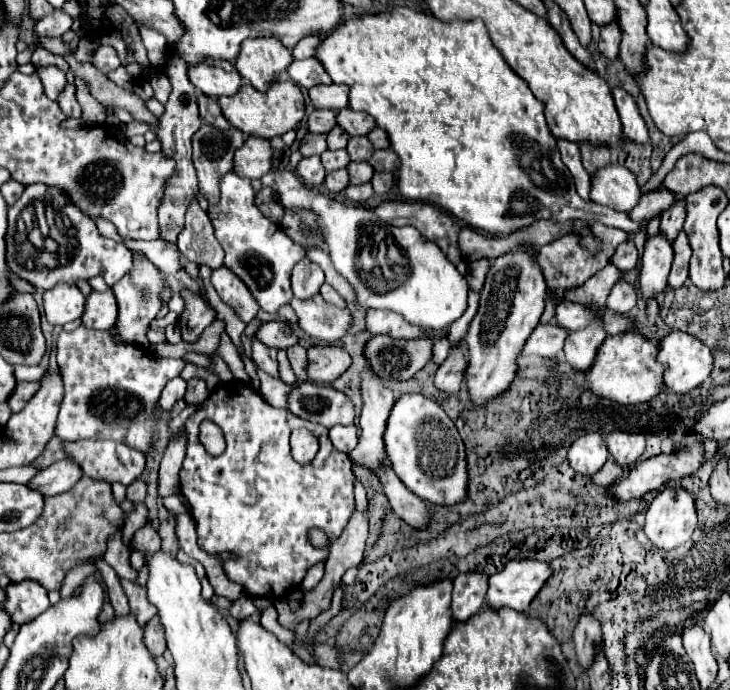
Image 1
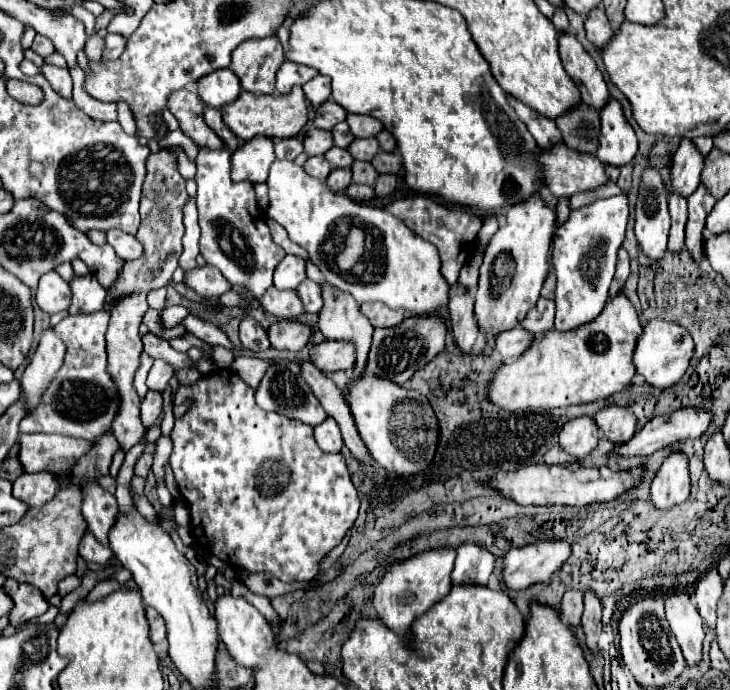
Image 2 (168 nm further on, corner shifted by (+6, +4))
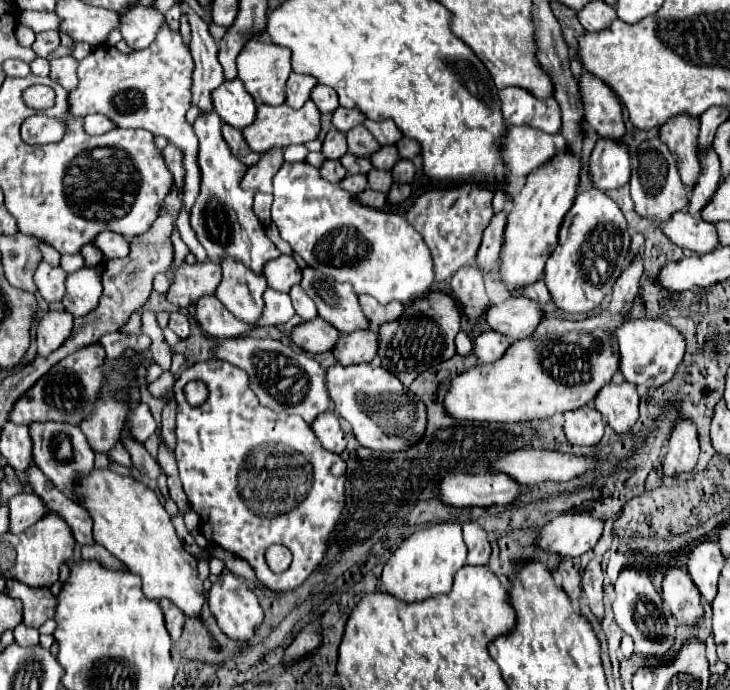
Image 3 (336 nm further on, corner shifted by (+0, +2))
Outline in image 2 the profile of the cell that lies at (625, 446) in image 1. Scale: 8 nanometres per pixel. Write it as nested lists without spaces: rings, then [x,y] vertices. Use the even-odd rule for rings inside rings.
[[[612,405],[598,411],[594,415],[594,421],[604,433],[604,437],[614,445],[628,443],[636,433],[636,415],[630,409],[620,409]]]

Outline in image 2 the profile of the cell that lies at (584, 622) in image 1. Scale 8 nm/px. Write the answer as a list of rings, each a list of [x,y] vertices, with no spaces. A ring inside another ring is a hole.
[[[568,591],[562,599],[562,615],[566,615],[568,625],[578,627],[584,613],[584,595],[580,591]]]

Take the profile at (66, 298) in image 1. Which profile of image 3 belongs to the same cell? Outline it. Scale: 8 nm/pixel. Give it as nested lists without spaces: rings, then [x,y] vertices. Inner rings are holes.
[[[40,261],[34,271],[34,283],[46,303],[62,299],[62,295],[66,291],[64,279],[66,279],[66,273],[62,271],[62,267],[52,267],[46,261]]]

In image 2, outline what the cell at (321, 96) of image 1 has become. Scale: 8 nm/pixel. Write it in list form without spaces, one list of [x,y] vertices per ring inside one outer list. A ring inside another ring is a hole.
[[[318,75],[312,81],[308,81],[302,89],[304,89],[306,97],[310,99],[310,103],[314,107],[318,107],[318,105],[322,105],[324,101],[328,101],[332,97],[332,87],[330,85],[332,85],[332,79],[330,77]]]

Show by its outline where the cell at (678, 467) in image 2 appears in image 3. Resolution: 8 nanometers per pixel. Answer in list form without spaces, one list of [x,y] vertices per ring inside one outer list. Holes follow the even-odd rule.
[[[682,419],[672,427],[668,437],[668,449],[664,457],[664,475],[676,475],[692,471],[700,455],[698,429],[690,419]]]

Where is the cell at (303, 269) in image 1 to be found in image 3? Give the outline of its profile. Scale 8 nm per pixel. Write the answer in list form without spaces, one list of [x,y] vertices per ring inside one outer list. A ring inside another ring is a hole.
[[[280,255],[278,259],[272,259],[270,263],[266,263],[264,277],[270,289],[288,293],[290,287],[302,279],[302,271],[290,255]]]

